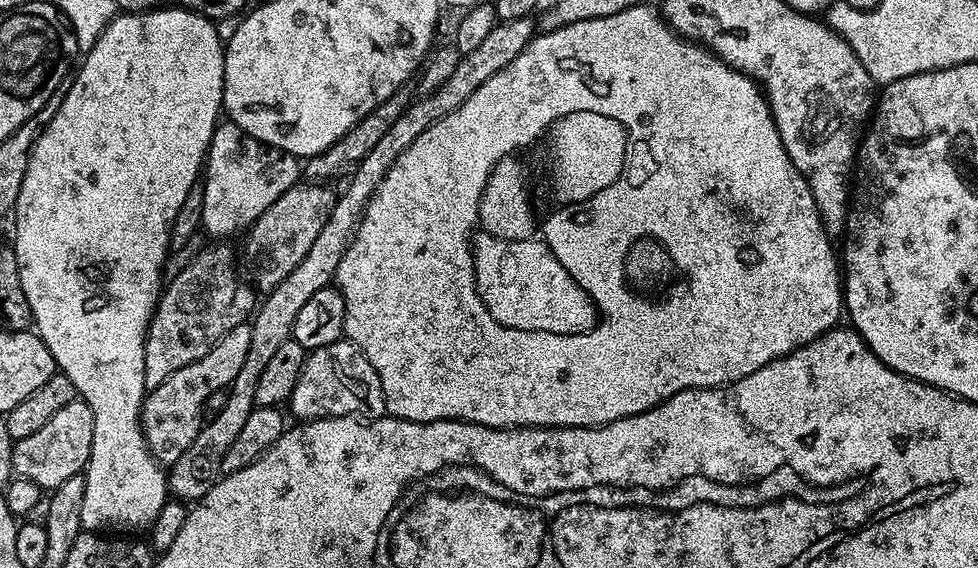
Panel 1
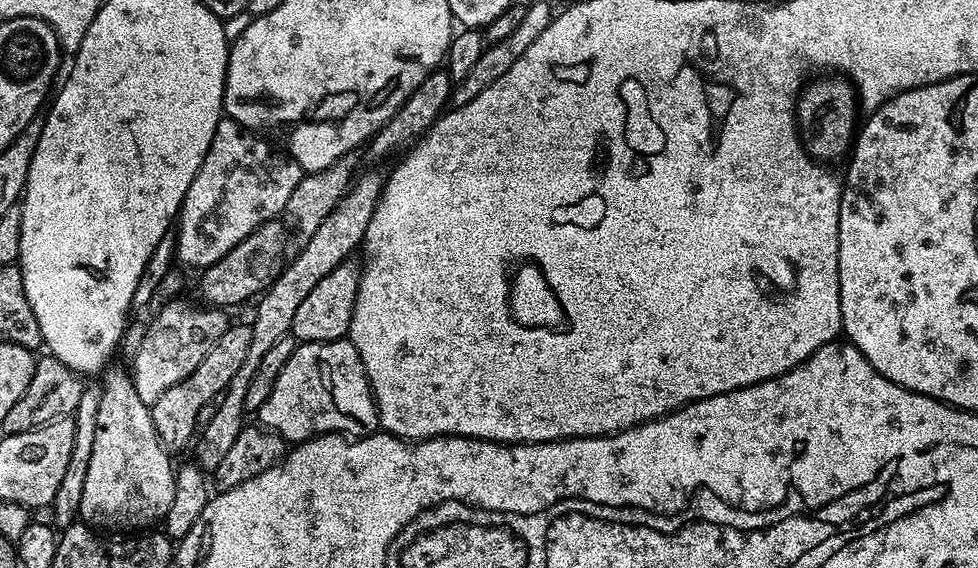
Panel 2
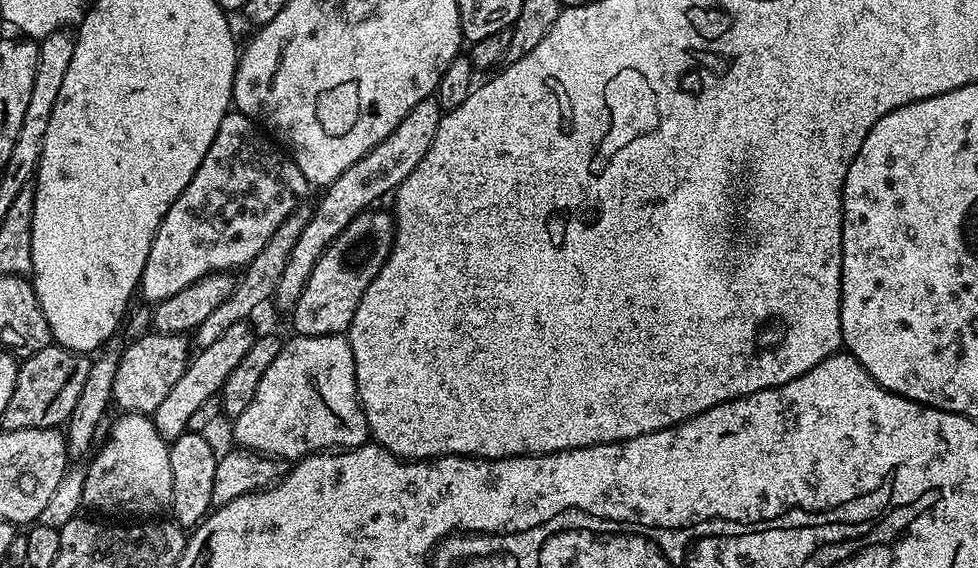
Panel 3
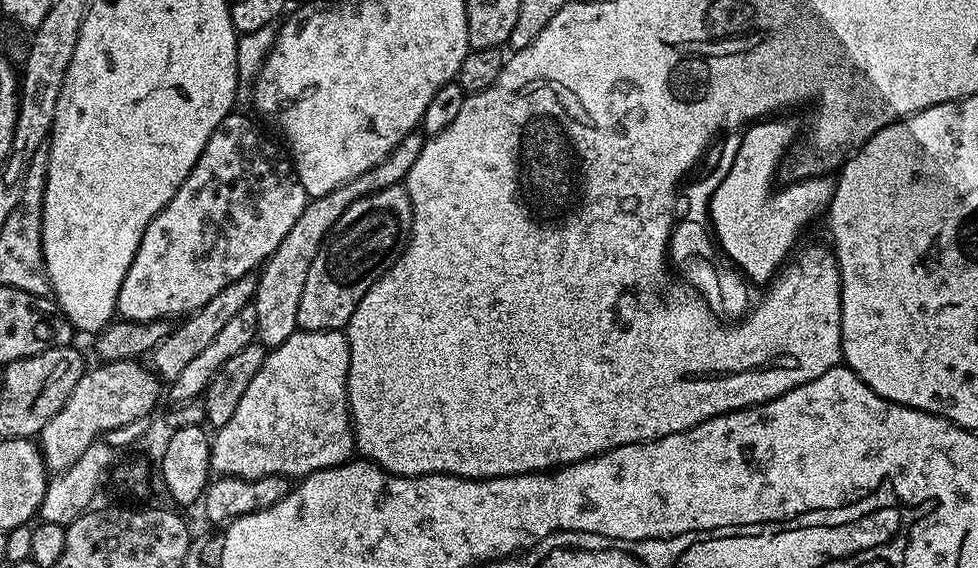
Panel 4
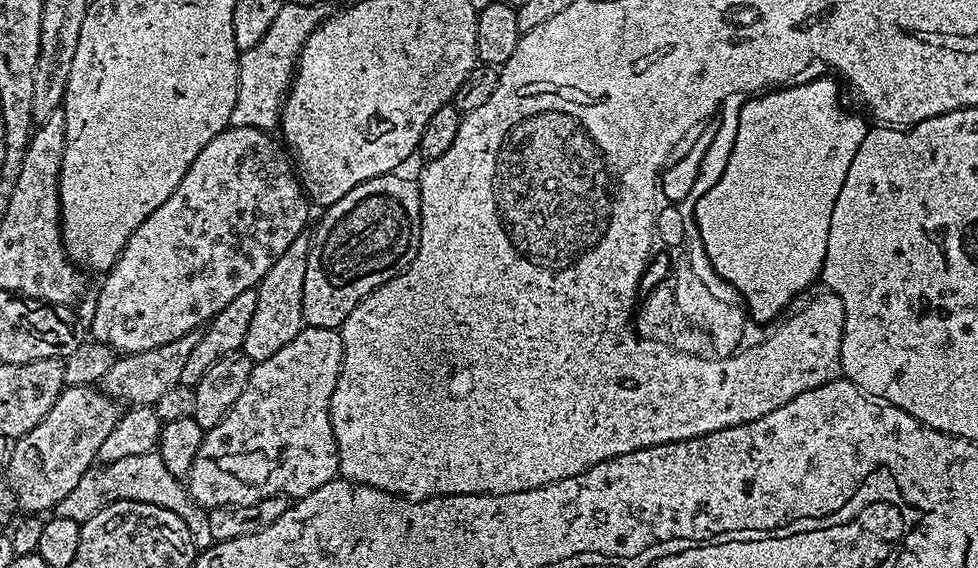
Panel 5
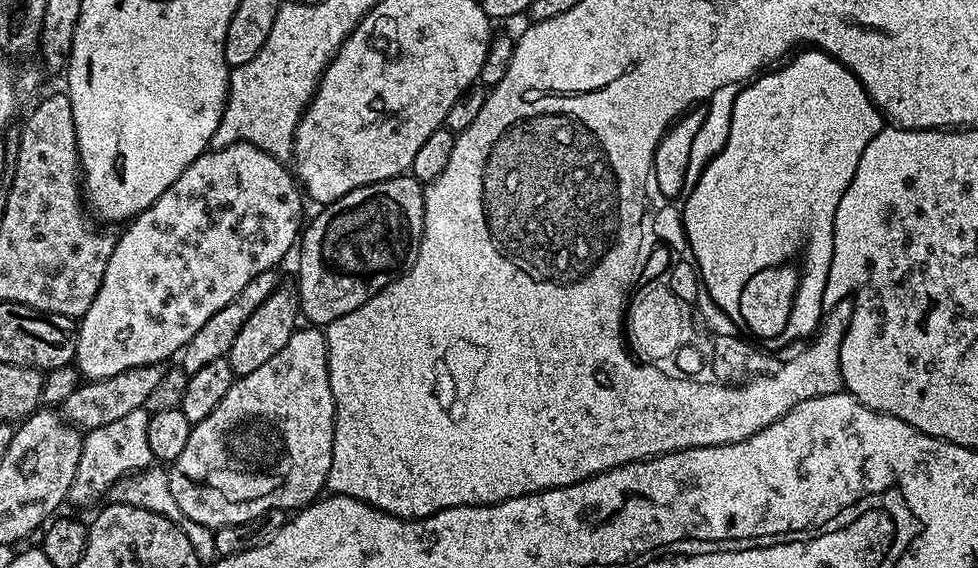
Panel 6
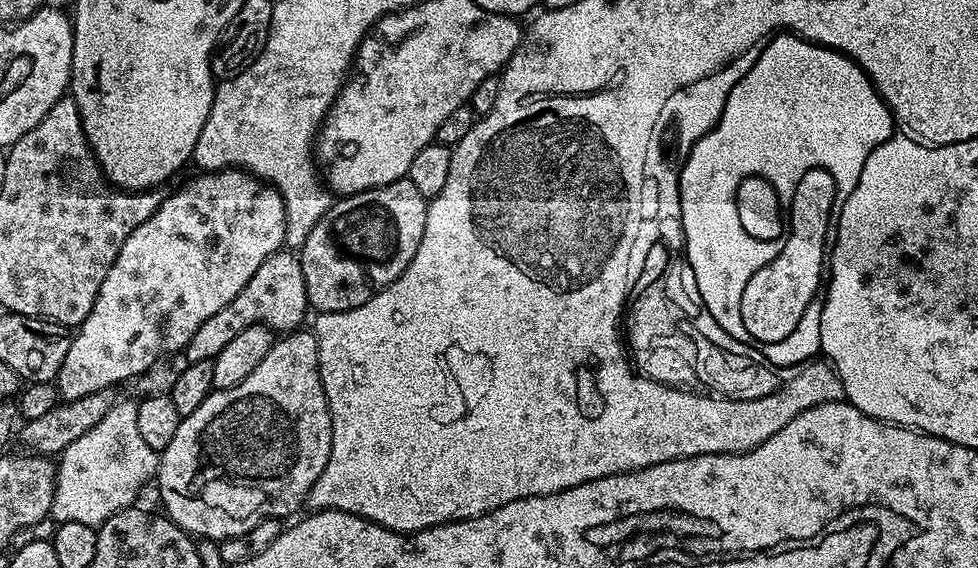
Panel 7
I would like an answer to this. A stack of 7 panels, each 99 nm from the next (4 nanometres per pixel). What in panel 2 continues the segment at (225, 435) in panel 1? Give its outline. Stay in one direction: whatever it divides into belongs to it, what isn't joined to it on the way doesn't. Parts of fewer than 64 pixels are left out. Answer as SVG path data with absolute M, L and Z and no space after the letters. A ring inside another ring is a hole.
M263 298L257 299L255 304L256 320L251 321L252 337L250 338L249 353L246 354L242 366L238 366L238 374L234 374L234 378L223 393L222 406L218 406L214 419L208 426L199 429L194 440L194 443L196 442L195 463L199 464L208 474L214 474L218 470L218 462L222 462L222 458L226 458L226 453L230 451L234 438L238 438L238 434L246 426L246 419L244 420L244 416L246 417L244 407L246 390L250 390L250 378L254 378L254 373L258 370L263 355L270 350L270 346L274 346L274 343L278 342L279 338L287 335L293 326L293 322L288 320L288 308L284 308L284 304L276 304L272 300Z

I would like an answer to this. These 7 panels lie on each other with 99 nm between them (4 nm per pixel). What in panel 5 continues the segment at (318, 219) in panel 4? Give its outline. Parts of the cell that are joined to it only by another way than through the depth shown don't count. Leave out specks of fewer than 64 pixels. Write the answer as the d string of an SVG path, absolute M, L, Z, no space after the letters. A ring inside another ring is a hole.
M307 235L294 238L294 242L286 246L286 251L278 254L274 266L266 270L266 274L255 287L258 306L254 306L254 318L250 318L250 326L246 326L242 349L253 362L270 358L270 354L278 354L278 350L282 350L282 346L286 346L286 342L290 342L290 338L294 338L305 327L302 314L302 282L306 282L309 243Z

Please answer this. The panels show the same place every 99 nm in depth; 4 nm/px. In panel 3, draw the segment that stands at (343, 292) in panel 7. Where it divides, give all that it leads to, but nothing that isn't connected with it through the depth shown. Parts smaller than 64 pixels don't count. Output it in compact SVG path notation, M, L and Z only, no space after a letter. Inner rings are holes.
M365 210L357 214L318 258L314 270L310 270L310 278L290 313L296 327L295 335L338 336L351 329L354 310L358 310L366 286L370 286L382 270L396 237L393 213L376 211Z

